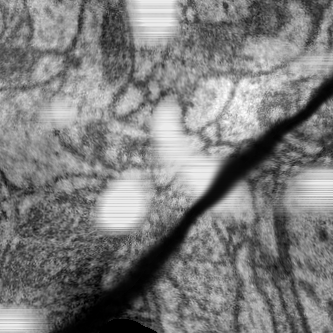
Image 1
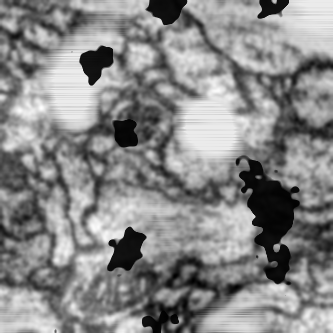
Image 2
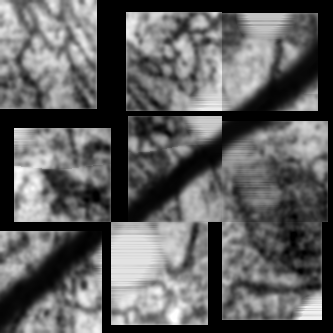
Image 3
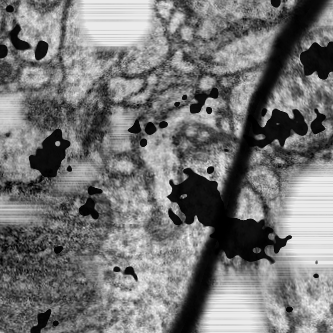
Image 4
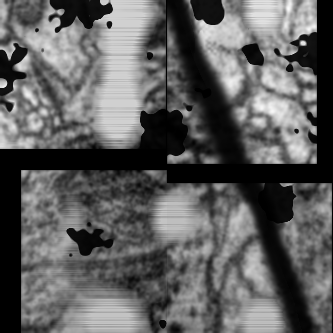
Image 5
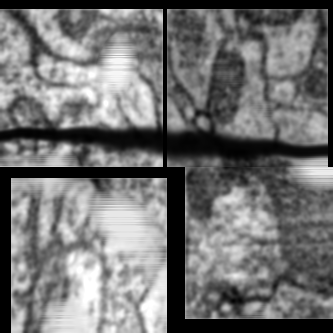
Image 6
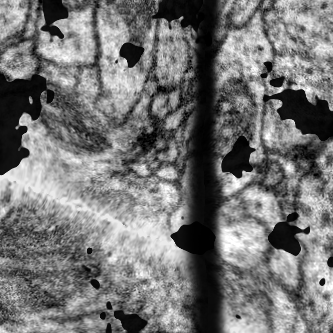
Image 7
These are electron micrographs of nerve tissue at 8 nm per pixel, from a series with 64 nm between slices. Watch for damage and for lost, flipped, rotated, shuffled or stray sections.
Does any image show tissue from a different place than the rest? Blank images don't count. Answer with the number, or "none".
2

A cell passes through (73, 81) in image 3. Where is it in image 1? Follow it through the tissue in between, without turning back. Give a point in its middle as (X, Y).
(244, 121)

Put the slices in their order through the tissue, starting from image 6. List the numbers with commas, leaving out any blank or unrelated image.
6, 1, 5, 4, 7, 3

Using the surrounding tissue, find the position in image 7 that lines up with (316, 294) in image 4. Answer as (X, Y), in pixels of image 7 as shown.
(332, 302)

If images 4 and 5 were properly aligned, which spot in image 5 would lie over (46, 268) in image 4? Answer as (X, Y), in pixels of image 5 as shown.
(123, 243)

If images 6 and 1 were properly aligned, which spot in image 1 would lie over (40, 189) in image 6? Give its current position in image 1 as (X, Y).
(280, 179)

